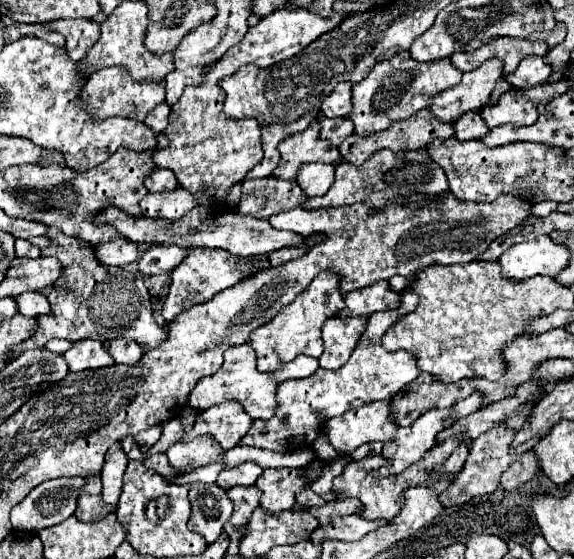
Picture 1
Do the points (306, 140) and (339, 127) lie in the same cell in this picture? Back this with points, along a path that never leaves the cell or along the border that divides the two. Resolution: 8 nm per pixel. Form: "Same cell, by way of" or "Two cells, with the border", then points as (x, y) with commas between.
Two cells, with the border (318, 119), (321, 124), (320, 136), (327, 139), (327, 141), (330, 141), (330, 144), (334, 148), (338, 149)

